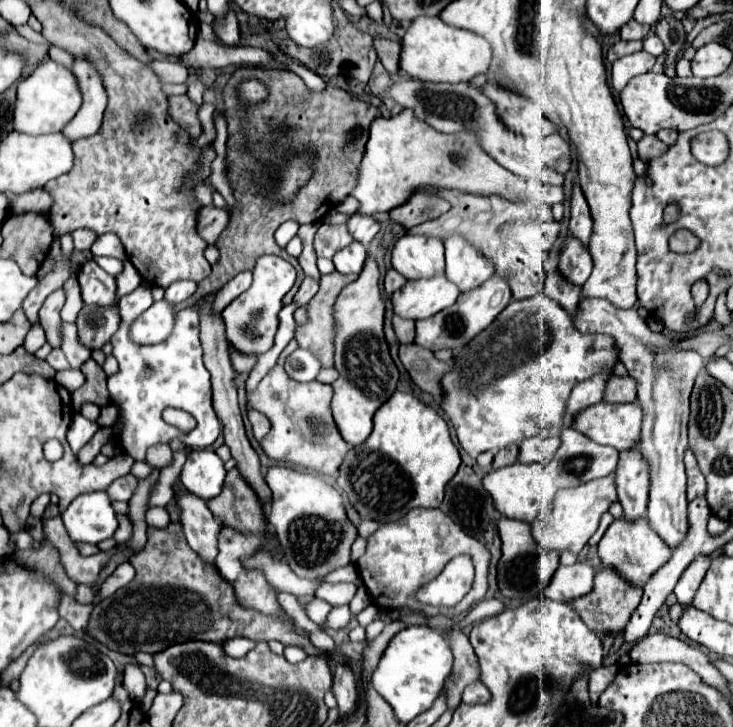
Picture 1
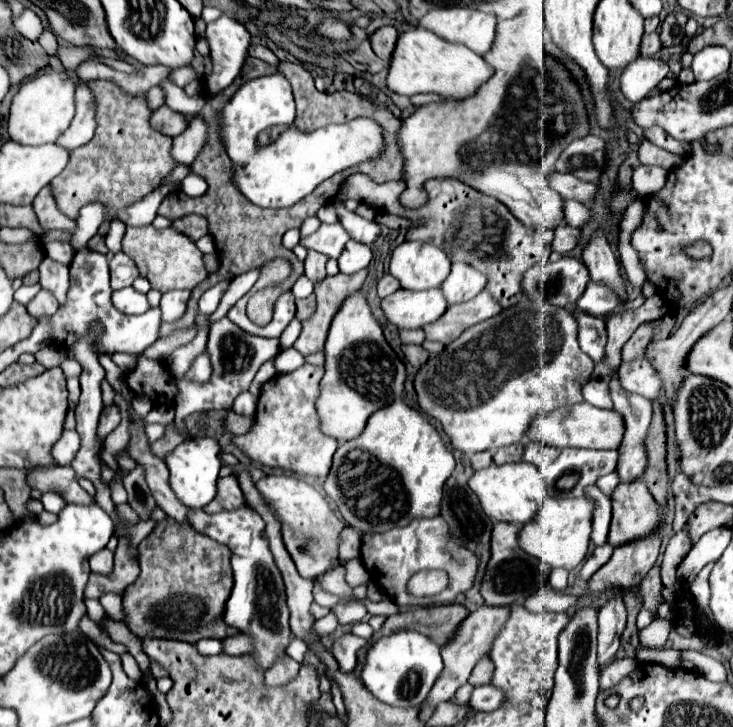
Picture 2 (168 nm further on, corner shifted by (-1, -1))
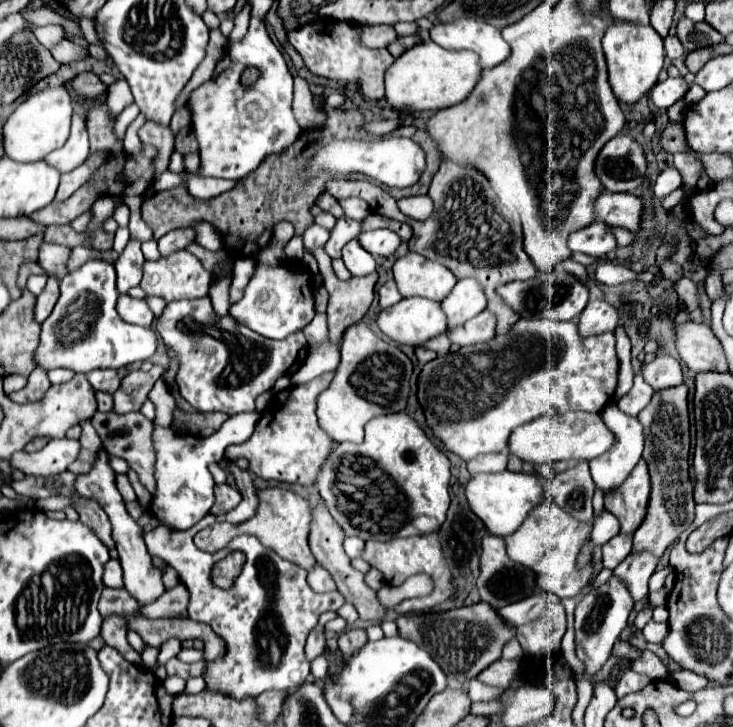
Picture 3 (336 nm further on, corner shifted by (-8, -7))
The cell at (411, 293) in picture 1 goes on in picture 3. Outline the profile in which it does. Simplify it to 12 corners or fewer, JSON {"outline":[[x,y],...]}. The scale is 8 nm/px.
{"outline":[[403,298],[377,316],[405,346],[447,330],[439,302]]}

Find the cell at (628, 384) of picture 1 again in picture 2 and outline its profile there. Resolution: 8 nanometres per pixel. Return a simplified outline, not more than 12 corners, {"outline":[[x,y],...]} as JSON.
{"outline":[[646,358],[618,370],[618,382],[630,394],[648,400],[660,396],[662,382]]}

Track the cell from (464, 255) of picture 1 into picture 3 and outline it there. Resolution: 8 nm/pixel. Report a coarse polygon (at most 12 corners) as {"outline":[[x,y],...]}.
{"outline":[[473,278],[459,280],[441,302],[449,330],[477,316],[487,298]]}

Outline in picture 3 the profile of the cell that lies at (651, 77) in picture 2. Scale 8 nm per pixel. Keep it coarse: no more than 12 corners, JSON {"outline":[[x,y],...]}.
{"outline":[[683,78],[657,82],[649,94],[657,108],[667,110],[687,94]]}

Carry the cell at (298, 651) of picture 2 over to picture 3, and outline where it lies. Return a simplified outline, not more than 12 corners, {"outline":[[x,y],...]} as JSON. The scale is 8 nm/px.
{"outline":[[321,628],[311,630],[307,638],[307,658],[313,660],[325,650]]}

